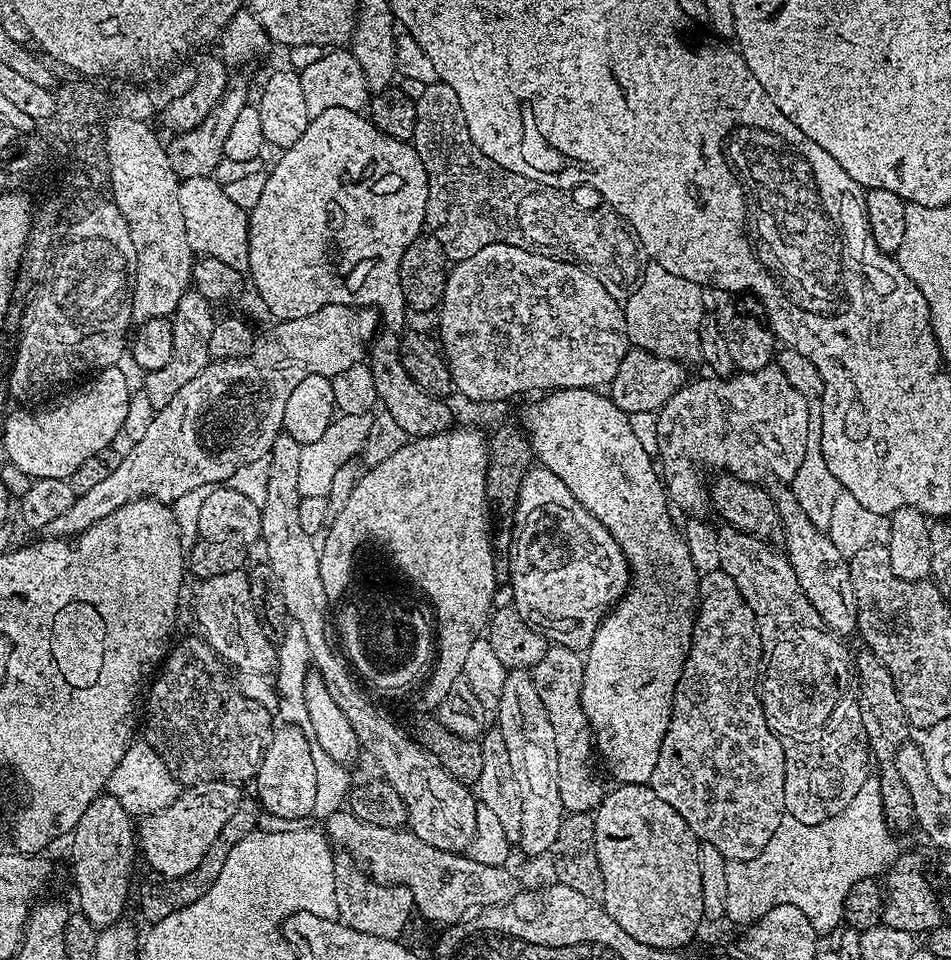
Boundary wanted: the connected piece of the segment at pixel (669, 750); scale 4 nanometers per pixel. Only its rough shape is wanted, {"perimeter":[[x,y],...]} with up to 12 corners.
{"perimeter":[[719,570],[698,584],[650,787],[697,841],[785,819],[758,695],[760,629]]}

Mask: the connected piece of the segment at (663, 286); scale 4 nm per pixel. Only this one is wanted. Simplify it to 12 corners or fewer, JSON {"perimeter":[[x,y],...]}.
{"perimeter":[[643,265],[622,304],[637,349],[676,360],[672,344],[700,339],[705,289]]}

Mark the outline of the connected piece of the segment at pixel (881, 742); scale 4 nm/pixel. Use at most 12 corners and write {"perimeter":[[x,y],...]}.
{"perimeter":[[873,652],[854,656],[856,701],[871,755],[895,763],[909,717]]}

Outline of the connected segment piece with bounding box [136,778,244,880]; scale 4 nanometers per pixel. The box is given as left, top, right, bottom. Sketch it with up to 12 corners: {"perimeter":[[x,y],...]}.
{"perimeter":[[197,781],[136,835],[166,880],[195,873],[244,799]]}

